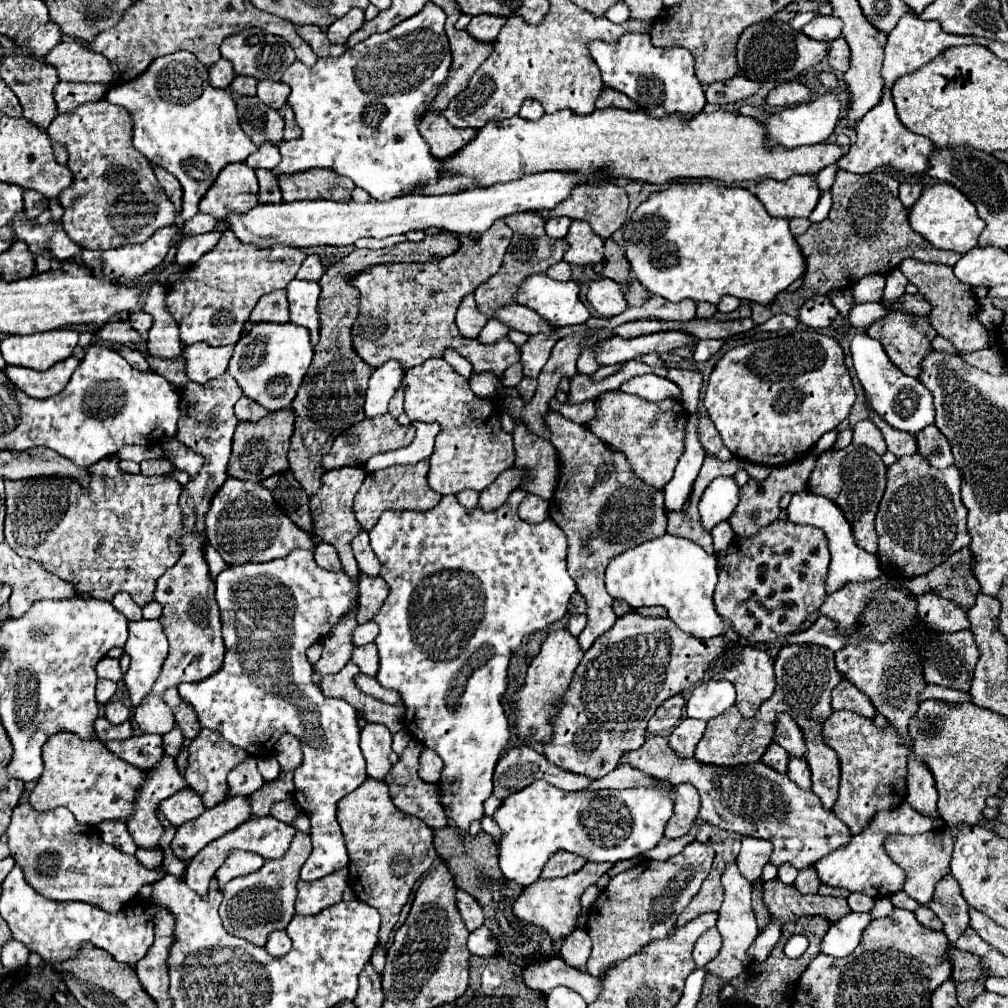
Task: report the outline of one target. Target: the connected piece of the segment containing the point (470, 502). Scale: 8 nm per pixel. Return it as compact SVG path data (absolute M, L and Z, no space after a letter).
M462 490L456 498L458 498L460 504L466 506L466 508L474 508L474 506L478 504L478 492L474 492L474 490Z

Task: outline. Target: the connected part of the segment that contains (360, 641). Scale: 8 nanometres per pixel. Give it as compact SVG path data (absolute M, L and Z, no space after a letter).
M370 620L370 622L354 628L354 632L352 632L352 644L354 644L354 646L364 646L364 644L374 642L376 636L378 636L378 628L376 628L374 622Z

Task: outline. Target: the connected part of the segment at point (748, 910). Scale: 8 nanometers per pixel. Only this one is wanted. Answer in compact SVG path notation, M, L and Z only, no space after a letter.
M730 864L726 868L726 874L722 876L722 886L724 886L726 894L724 894L724 904L718 912L718 924L716 924L716 928L722 936L722 948L720 948L718 956L712 962L708 962L704 968L706 968L706 972L718 976L724 984L728 984L732 978L742 974L742 970L746 966L746 950L758 936L758 926L756 926L754 912L752 912L752 904L750 904L752 884L740 874L736 864Z

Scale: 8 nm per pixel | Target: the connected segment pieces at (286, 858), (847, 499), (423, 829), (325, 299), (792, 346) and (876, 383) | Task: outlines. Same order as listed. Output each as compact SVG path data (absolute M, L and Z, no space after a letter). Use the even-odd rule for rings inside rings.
M296 832L290 844L290 850L282 858L266 860L258 872L252 872L242 878L234 878L228 884L220 886L220 892L224 894L224 900L220 904L220 918L222 918L224 930L256 946L264 946L270 932L284 930L294 916L296 884L300 878L300 868L304 866L310 852L312 852L310 834Z
M850 444L842 450L828 450L818 456L816 466L808 478L808 490L818 496L830 498L846 516L852 526L856 544L870 552L878 552L878 536L874 530L874 518L878 512L878 504L886 490L886 464L874 450Z
M368 778L362 786L338 802L338 822L350 854L350 888L358 900L380 912L382 924L378 932L378 946L386 946L390 932L400 918L402 906L408 902L412 886L438 858L432 842L434 834L419 818L400 812L392 802L385 782L374 778ZM404 856L412 858L410 870L398 870L398 860Z
M436 234L426 236L422 242L402 242L392 248L380 248L380 250L354 250L346 258L342 258L338 264L330 266L324 276L320 278L320 300L318 300L318 314L320 314L320 342L314 346L314 358L310 364L310 370L306 372L306 378L302 380L302 386L298 388L298 394L292 402L292 410L296 416L294 422L294 434L290 440L288 450L288 462L290 472L296 476L296 480L302 484L306 494L314 494L322 484L322 456L330 450L332 442L338 434L354 426L356 422L364 420L364 396L368 388L368 380L372 376L372 368L366 366L354 354L352 348L352 324L358 316L358 290L350 286L350 278L374 264L384 262L432 262L444 256L454 254L460 248L458 238L450 234Z
M796 330L782 338L758 340L728 350L710 376L704 406L722 442L736 458L774 468L806 456L822 434L834 430L850 414L854 400L854 386L839 342L816 330Z
M866 334L854 336L850 342L852 350L852 360L854 360L854 370L856 376L866 392L866 404L882 418L886 420L892 428L908 432L908 434L918 434L926 426L934 422L934 404L930 398L930 390L922 386L918 378L902 374L888 358L884 352L882 344L878 340L872 340Z

